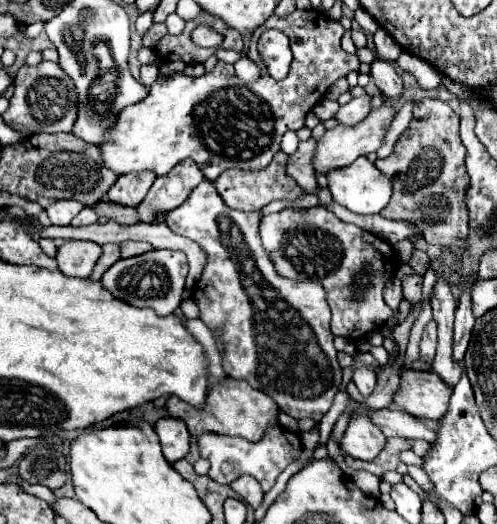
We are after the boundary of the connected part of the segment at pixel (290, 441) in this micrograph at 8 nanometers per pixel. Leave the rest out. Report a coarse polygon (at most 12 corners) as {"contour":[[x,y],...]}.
{"contour":[[269,428],[255,444],[205,432],[201,458],[211,480],[231,484],[241,474],[265,492],[299,458],[299,434]]}

